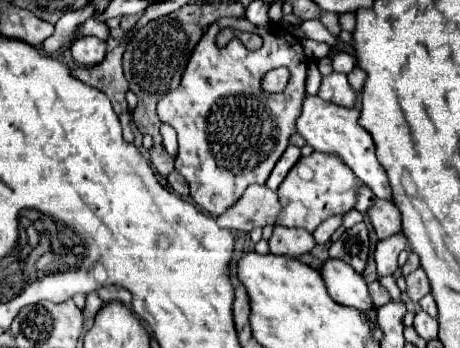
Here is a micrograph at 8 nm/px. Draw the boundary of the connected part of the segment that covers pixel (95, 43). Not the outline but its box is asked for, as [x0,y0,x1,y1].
[70,36,106,66]

